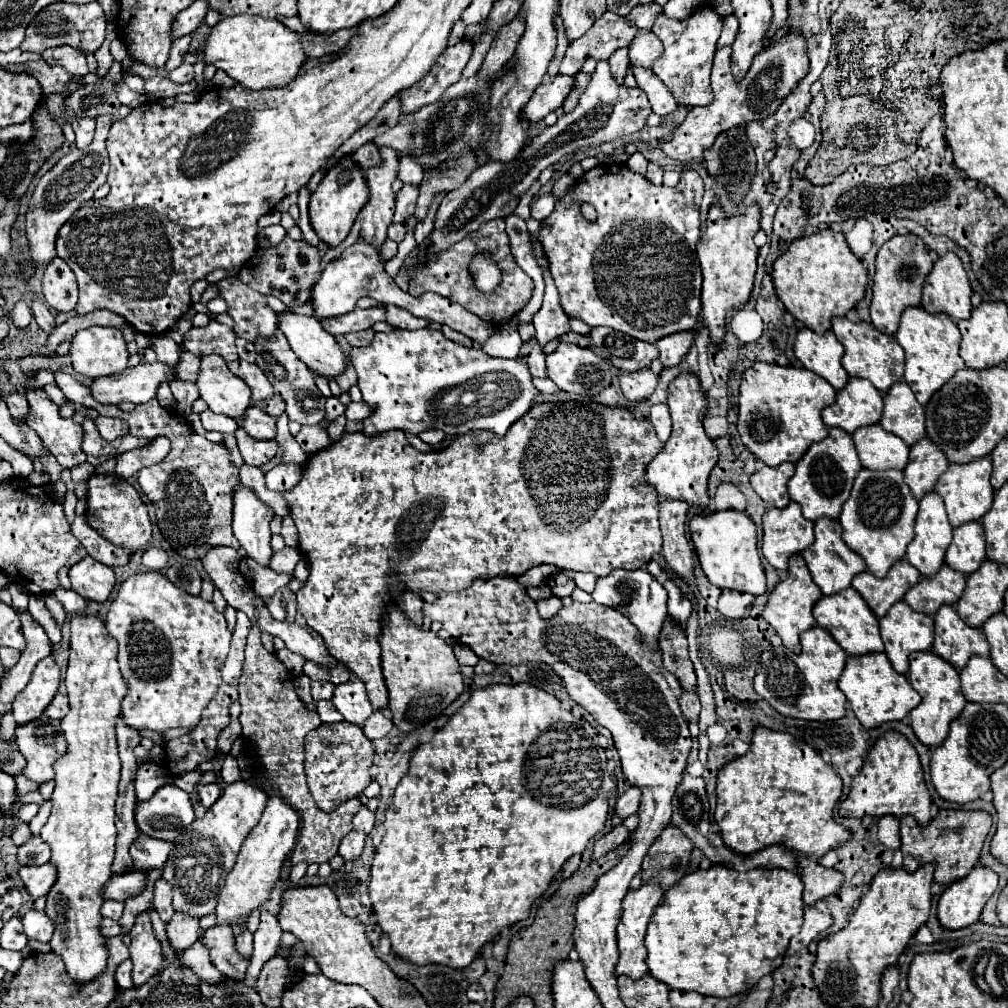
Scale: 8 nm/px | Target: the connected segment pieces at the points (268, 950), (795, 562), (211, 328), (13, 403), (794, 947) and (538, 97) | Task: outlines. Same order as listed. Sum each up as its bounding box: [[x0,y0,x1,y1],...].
[[244,911,282,987],[762,555,822,653],[184,319,236,361],[6,389,30,421],[788,905,832,953],[524,75,574,123]]

